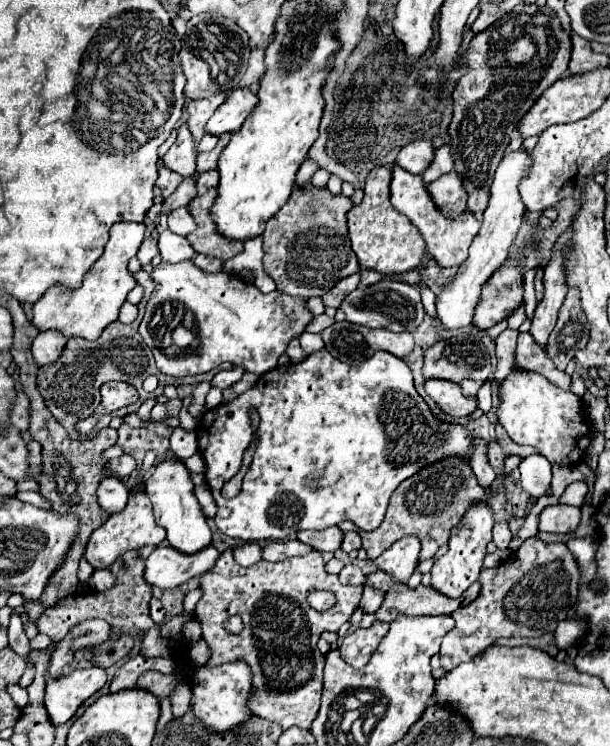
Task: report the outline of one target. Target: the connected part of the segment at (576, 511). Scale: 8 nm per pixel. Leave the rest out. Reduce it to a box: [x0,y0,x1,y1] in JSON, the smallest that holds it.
[539,504,581,532]

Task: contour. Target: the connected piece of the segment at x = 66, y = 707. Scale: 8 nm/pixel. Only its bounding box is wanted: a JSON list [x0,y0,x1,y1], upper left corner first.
[45,666,107,726]

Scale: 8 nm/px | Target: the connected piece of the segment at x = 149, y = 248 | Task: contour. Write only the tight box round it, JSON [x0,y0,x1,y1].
[137,234,159,266]

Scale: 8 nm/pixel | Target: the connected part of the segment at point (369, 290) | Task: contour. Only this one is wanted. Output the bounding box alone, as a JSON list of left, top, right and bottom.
[341,278,425,332]

